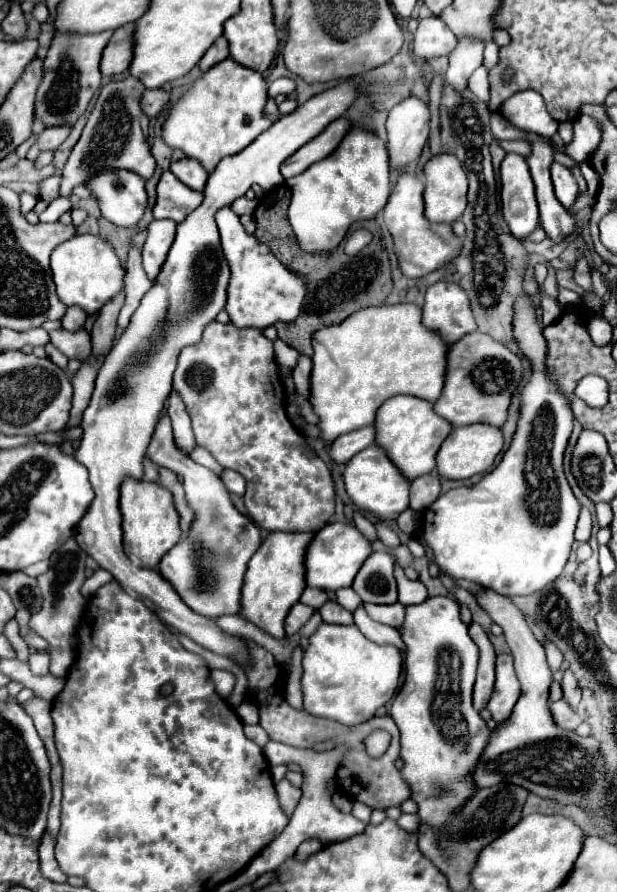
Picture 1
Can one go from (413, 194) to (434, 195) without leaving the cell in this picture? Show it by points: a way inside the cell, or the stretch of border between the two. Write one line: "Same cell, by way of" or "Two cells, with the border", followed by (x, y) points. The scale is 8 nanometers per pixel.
Two cells, with the border (420, 176), (421, 178), (423, 178), (424, 181), (423, 200), (425, 207), (425, 216), (432, 223), (447, 223), (452, 225)

